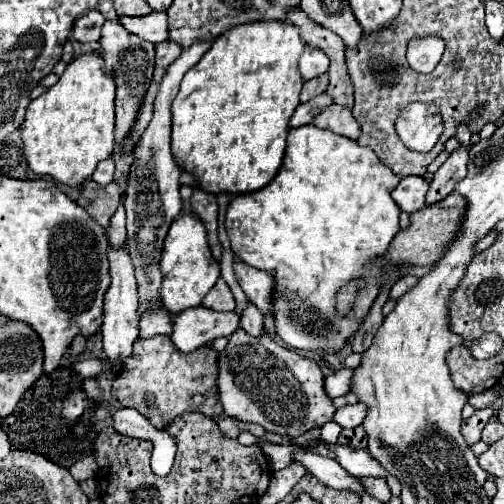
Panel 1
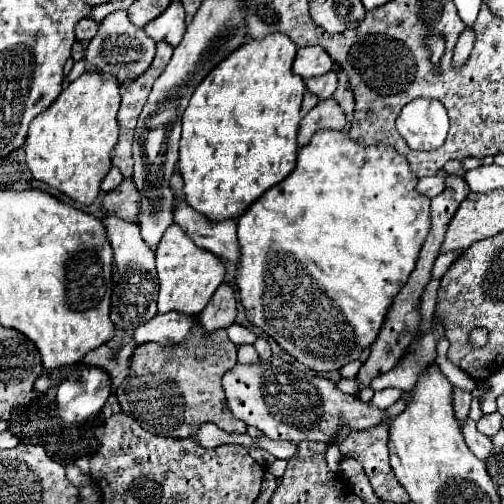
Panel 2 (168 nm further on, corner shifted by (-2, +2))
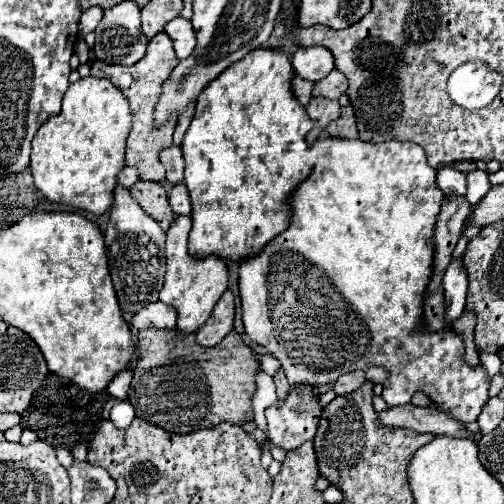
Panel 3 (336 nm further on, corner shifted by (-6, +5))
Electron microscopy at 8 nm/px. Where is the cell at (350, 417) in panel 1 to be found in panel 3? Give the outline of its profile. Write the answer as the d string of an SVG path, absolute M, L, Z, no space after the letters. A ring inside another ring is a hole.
M322 136L314 142L310 148L310 158L314 158L314 168L310 176L298 184L298 188L290 194L290 224L284 232L280 232L270 244L262 248L256 256L248 256L246 260L240 262L240 300L242 300L242 320L246 334L256 342L262 344L268 352L272 352L278 362L282 364L288 382L298 384L298 382L308 382L312 386L318 384L334 384L338 376L342 376L342 368L368 368L372 364L384 366L390 376L384 384L382 398L388 406L402 406L408 404L412 394L416 390L422 390L430 400L450 412L452 416L458 416L462 422L472 422L478 418L482 406L486 404L488 396L488 380L486 372L482 366L470 368L462 360L464 354L464 344L454 332L432 332L426 336L422 328L418 328L418 308L422 308L422 292L426 288L426 280L430 280L430 256L434 256L434 224L436 216L440 212L440 202L444 194L436 188L434 184L434 174L436 170L426 164L426 156L422 146L414 142L382 142L382 144L370 144L362 142L360 138L356 140L346 140L346 138L336 138L336 136Z

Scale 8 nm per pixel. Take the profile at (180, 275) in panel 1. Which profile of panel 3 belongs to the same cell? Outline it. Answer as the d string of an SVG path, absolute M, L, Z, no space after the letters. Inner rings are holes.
M180 216L172 222L172 226L166 232L166 280L160 290L160 302L174 306L178 310L178 330L180 332L194 332L198 330L208 316L212 314L212 308L216 306L218 298L228 288L228 266L222 258L210 254L204 258L192 258L188 252L188 238L192 229L192 220L189 216Z

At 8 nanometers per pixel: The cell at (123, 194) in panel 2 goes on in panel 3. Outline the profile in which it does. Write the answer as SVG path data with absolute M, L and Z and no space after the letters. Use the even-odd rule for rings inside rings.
M138 180L132 188L130 188L130 196L142 206L142 210L154 218L164 230L168 230L168 226L174 220L174 214L170 210L168 204L168 196L164 192L164 186L158 182L144 182Z

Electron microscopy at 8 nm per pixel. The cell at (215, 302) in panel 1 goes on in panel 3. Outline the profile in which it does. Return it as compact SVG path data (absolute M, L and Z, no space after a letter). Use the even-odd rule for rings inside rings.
M226 290L218 300L216 308L212 310L210 318L206 320L206 324L198 330L196 342L200 346L216 346L234 328L232 322L234 322L234 294Z

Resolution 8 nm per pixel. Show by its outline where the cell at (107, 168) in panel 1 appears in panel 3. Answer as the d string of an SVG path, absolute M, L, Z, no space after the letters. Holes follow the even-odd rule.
M124 166L122 172L118 174L118 184L124 186L124 188L130 188L136 180L138 180L138 172L134 168L130 168L130 166Z

